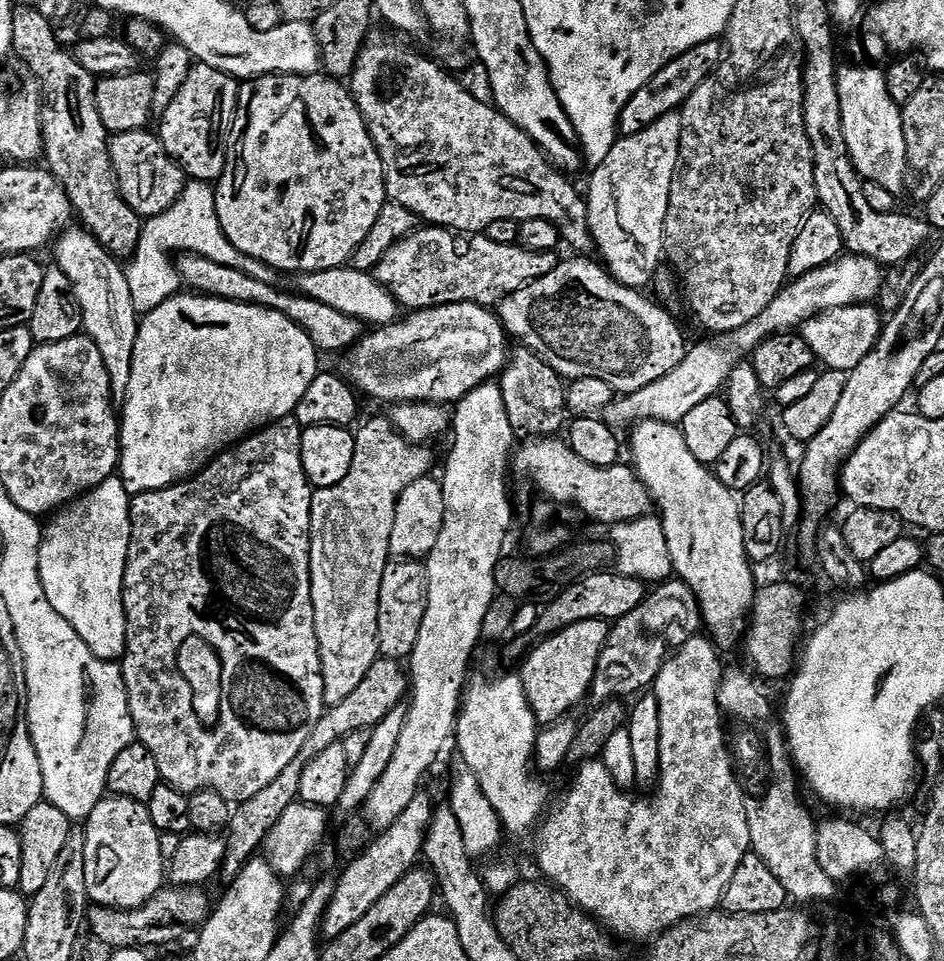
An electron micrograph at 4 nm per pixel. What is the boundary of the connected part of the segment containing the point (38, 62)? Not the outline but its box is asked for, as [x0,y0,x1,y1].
[12,6,145,262]

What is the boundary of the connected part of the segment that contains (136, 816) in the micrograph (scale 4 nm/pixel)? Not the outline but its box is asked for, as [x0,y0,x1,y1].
[83,796,166,908]

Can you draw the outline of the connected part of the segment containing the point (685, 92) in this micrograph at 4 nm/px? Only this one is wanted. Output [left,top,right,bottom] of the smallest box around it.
[619,39,725,137]

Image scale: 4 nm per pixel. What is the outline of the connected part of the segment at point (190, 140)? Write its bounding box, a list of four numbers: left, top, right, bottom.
[158,62,240,182]

